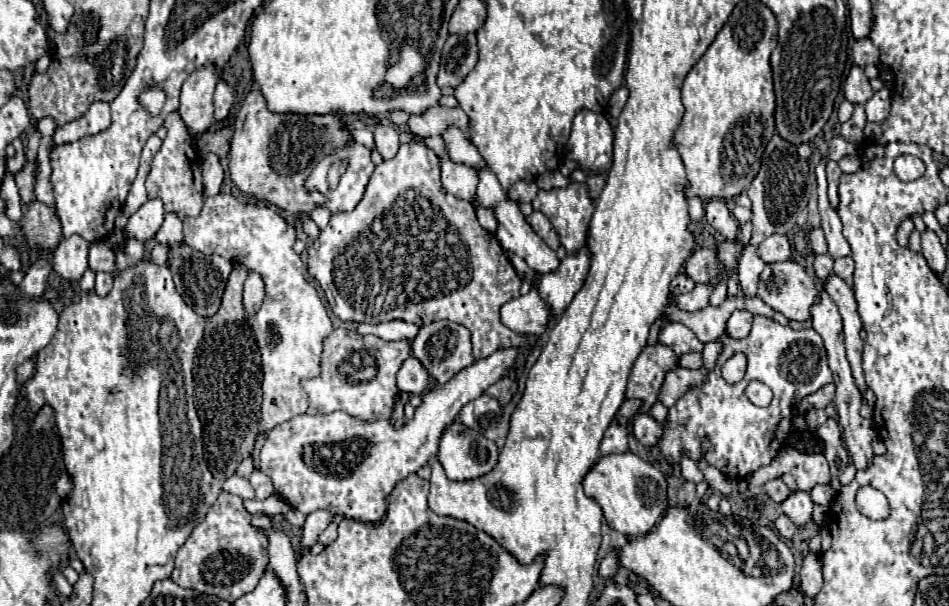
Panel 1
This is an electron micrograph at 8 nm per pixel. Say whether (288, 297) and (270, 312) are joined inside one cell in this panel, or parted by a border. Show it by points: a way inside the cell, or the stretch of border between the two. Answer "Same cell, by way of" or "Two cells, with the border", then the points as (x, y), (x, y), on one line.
Same cell, by way of (279, 305)

